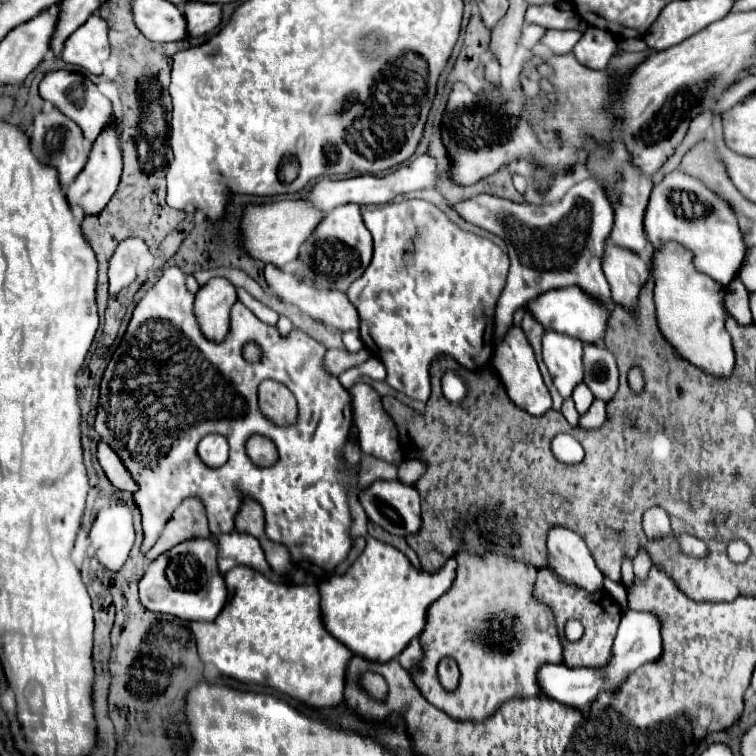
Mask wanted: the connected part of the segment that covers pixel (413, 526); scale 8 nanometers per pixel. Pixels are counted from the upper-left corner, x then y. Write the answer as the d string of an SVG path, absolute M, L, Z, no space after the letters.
M379 480L359 494L369 520L389 534L409 536L421 526L419 492L399 480Z

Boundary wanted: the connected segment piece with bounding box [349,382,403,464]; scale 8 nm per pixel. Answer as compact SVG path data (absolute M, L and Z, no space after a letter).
M357 382L355 386L351 386L349 394L351 394L351 404L353 404L353 422L359 430L361 452L375 456L379 460L385 460L389 464L401 464L403 456L401 456L401 446L399 446L399 432L391 416L387 416L387 412L383 410L381 396L369 384L363 384L363 382Z

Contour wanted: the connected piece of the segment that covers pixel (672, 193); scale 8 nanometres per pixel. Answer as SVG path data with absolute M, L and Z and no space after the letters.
M679 170L667 174L651 192L645 226L651 244L675 240L687 246L695 254L695 266L721 286L729 286L741 270L747 246L737 224L737 214L727 200L709 190L699 178Z

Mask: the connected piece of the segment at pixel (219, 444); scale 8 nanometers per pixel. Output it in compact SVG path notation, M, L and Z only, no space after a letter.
M207 434L199 442L199 456L211 468L223 466L227 462L227 454L229 454L227 440L223 436L219 436L219 434Z

